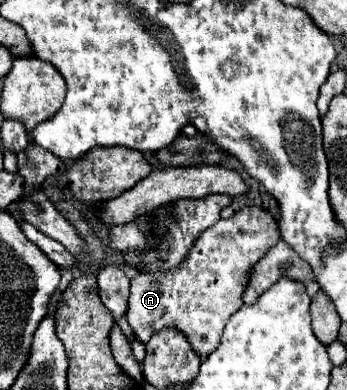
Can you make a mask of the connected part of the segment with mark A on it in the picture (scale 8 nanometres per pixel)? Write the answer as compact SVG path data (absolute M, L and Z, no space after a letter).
M248 206L234 212L228 220L218 220L206 228L188 258L172 274L144 274L138 272L130 282L128 322L140 342L148 342L152 334L166 326L182 330L192 348L206 358L220 344L220 336L228 318L242 306L242 292L248 282L248 272L272 244L280 240L278 220L264 208Z

